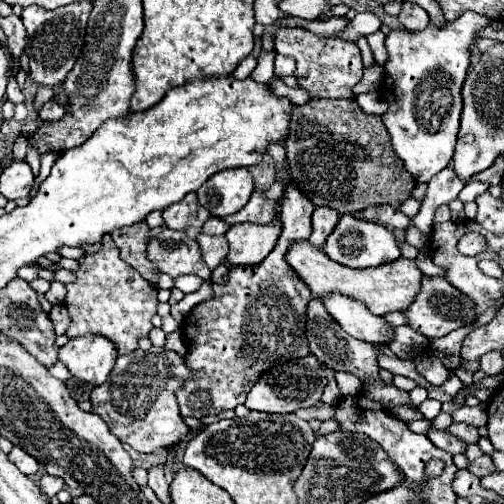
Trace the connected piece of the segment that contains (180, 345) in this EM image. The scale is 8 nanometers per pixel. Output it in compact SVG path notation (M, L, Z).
M179 330L167 336L165 348L167 348L167 350L175 350L179 356L185 356L185 354L187 354L187 350L185 350L185 348L187 348L187 344L185 344L185 340L183 340L183 336L181 336L181 332L179 332Z

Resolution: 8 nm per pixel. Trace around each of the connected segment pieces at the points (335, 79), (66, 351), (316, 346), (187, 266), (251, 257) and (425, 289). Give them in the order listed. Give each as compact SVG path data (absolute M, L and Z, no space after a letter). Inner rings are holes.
M279 28L275 36L275 50L295 58L297 84L305 88L311 98L353 98L351 90L363 76L359 48L345 40L325 38L303 28Z
M93 334L73 338L59 348L59 360L69 368L69 372L93 386L107 380L117 356L119 352L111 340Z
M313 298L309 302L309 308L307 308L307 340L309 340L311 352L319 358L321 364L331 368L333 372L351 372L351 374L355 374L363 382L363 394L369 396L369 400L377 400L387 410L395 408L397 404L417 408L415 404L411 404L407 392L403 392L397 386L387 384L387 382L383 382L379 378L379 364L377 364L375 348L371 344L367 344L367 342L353 340L341 326L337 326L337 322L325 312L323 304L317 298Z
M163 228L151 242L147 250L147 258L155 262L155 266L169 274L171 278L183 274L195 274L203 280L211 278L211 270L201 258L199 244L185 236L185 232L177 232L171 228Z
M277 214L277 220L273 224L251 224L243 222L237 226L231 226L227 232L229 240L229 266L251 266L259 264L267 258L267 254L275 248L279 236L281 236L281 220Z
M427 278L423 280L421 292L417 294L415 302L405 310L407 318L409 318L409 326L421 334L425 334L427 338L441 338L457 328L463 326L471 326L477 320L477 312L475 312L475 304L473 300L469 300L463 292L457 292L455 286L451 286L447 280L443 278Z

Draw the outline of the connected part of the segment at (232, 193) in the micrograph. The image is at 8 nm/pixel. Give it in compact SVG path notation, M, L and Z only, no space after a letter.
M231 168L213 174L199 190L199 204L211 212L211 216L225 218L241 210L255 190L253 178L247 168Z

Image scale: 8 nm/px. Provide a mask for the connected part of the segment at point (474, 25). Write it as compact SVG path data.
M465 12L455 22L447 22L445 28L429 24L421 32L393 30L385 40L389 62L385 64L383 92L393 94L395 100L381 118L391 134L393 150L417 182L429 182L453 158L463 108L461 86L469 70L471 44L477 30L485 26L489 26L489 18Z

